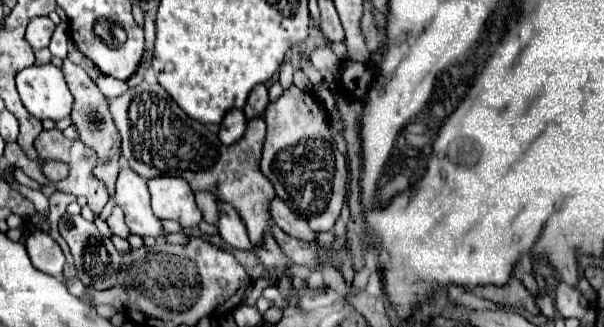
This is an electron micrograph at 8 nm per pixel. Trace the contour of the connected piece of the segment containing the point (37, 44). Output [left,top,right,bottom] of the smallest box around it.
[27,16,55,50]

